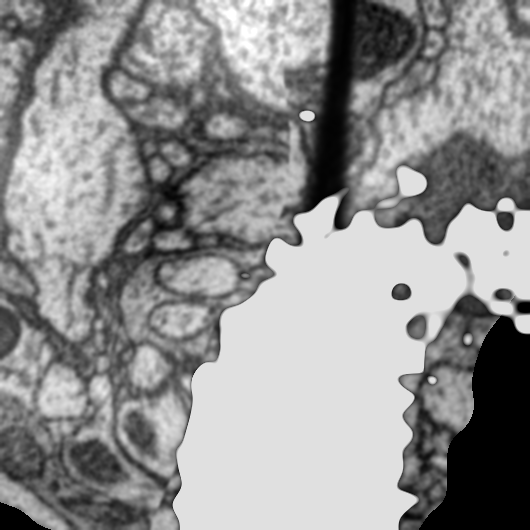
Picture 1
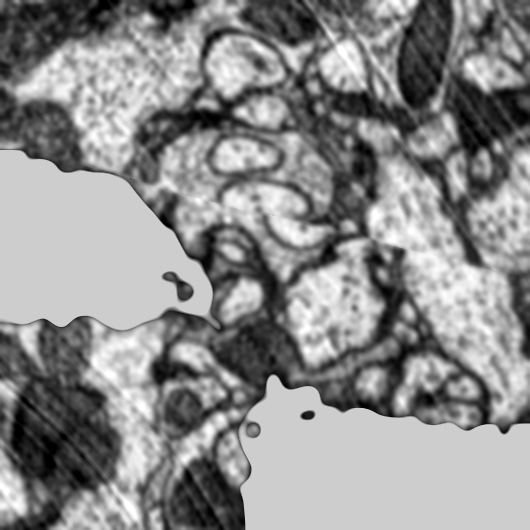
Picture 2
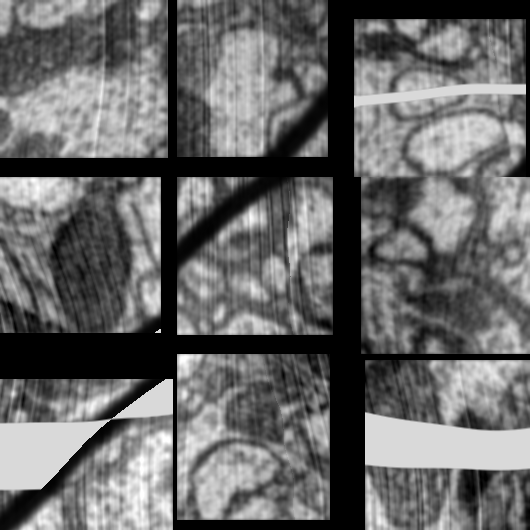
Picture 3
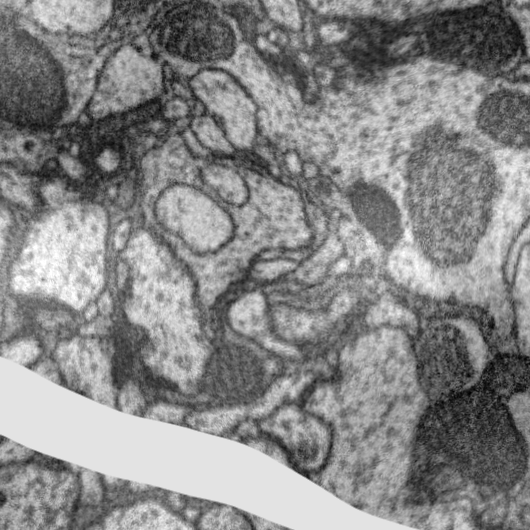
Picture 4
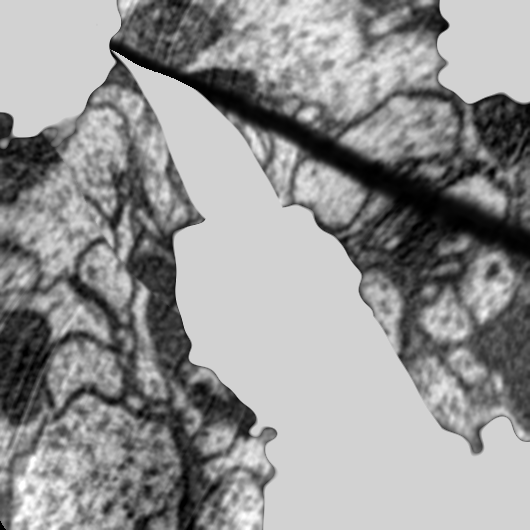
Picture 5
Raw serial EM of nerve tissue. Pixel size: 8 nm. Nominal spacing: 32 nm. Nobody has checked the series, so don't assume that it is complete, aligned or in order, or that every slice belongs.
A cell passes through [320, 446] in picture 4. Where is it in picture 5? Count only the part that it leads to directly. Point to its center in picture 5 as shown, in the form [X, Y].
[102, 271]

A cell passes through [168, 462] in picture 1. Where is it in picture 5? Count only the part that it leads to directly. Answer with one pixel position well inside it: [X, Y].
[406, 130]

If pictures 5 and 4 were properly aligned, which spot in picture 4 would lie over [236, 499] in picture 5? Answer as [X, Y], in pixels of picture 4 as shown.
[51, 494]

